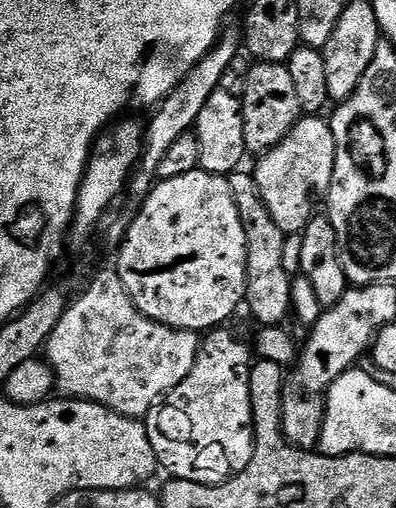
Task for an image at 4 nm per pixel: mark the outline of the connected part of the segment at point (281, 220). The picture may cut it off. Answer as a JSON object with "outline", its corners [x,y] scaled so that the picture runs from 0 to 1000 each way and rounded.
{"outline":[[[808,226],[760,228],[732,266],[679,301],[664,303],[641,331],[657,388],[672,400],[699,447],[722,463],[755,463],[793,425],[788,386],[826,382],[848,327],[848,283],[836,244]]]}

